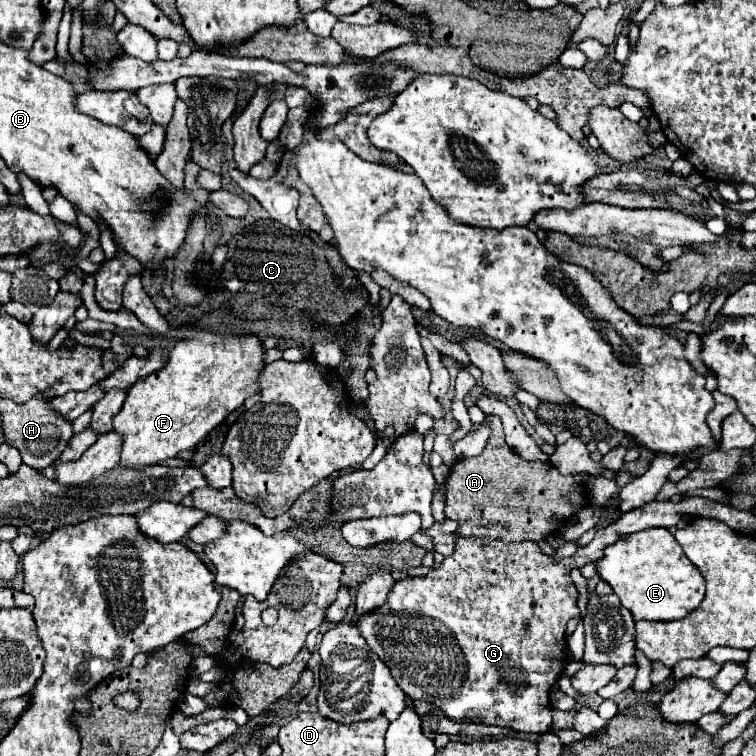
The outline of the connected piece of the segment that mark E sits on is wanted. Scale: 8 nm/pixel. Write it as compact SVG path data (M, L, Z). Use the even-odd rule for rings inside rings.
M664 528L644 530L608 546L604 550L604 558L596 562L596 570L600 578L612 586L614 594L622 600L622 604L632 612L634 620L680 620L692 610L696 610L706 596L706 582L700 570L692 562L688 562L676 538L670 534L670 530Z

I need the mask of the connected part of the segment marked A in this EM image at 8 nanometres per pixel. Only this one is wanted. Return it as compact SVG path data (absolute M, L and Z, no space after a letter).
M488 414L482 426L490 426L490 438L480 456L458 458L450 470L446 482L446 518L460 522L460 536L474 538L500 538L500 540L532 540L540 542L542 550L554 554L544 542L546 534L552 534L556 526L550 518L566 520L582 510L586 500L586 490L574 484L572 476L560 474L554 466L542 460L524 460L506 444L502 420Z

